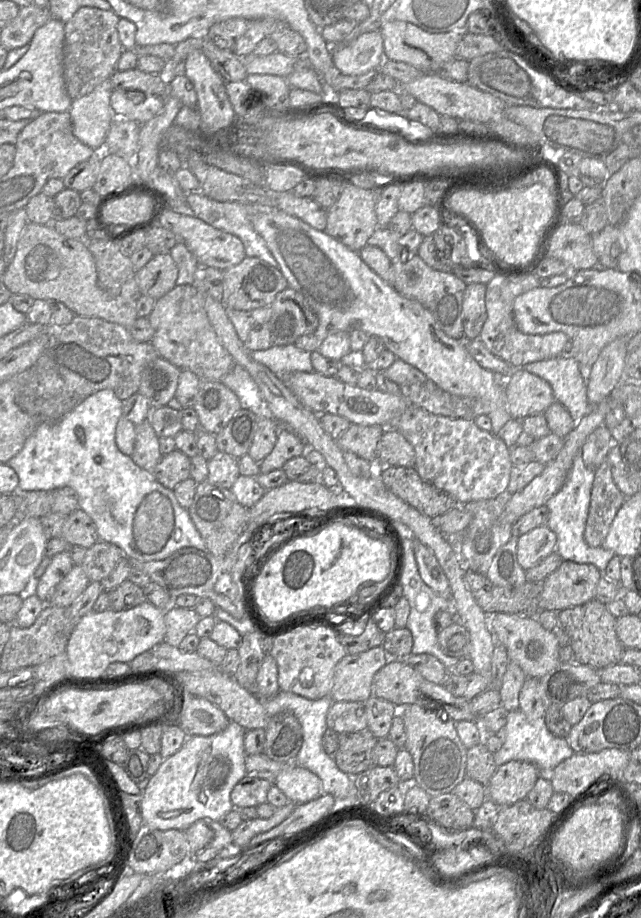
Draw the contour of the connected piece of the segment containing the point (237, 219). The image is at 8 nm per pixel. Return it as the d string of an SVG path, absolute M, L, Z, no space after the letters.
M192 191L192 193L188 193L187 203L192 209L193 215L197 218L203 220L214 228L237 236L244 245L247 257L257 257L271 266L279 267L265 240L256 232L253 226L254 216L270 211L276 207L259 204L243 204L239 202L221 202L209 198L201 191Z

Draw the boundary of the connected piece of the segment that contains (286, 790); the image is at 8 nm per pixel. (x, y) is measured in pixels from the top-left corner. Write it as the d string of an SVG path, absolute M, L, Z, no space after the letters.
M297 764L283 769L273 784L294 804L304 804L324 794L319 777Z

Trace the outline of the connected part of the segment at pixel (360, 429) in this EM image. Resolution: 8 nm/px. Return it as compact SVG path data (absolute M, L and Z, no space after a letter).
M351 424L337 439L343 451L350 451L371 462L377 462L377 445L386 428Z

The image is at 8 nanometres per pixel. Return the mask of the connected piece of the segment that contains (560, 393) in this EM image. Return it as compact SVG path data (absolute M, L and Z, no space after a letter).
M558 356L526 364L523 368L550 384L555 400L569 412L575 423L594 408L588 401L587 383L575 358Z

